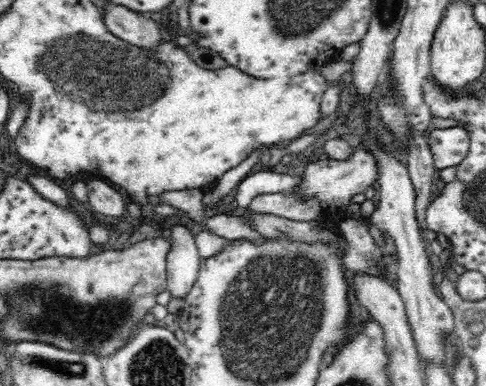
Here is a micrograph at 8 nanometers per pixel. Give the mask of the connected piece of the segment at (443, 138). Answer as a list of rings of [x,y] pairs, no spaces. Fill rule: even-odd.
[[[463,127],[433,129],[429,150],[438,171],[460,165],[469,152],[470,132]]]

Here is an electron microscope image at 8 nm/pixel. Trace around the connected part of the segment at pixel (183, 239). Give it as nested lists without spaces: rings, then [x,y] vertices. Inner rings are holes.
[[[176,226],[172,229],[173,241],[167,256],[167,286],[170,299],[184,299],[189,290],[196,283],[201,266],[202,257],[198,254],[195,245],[195,227],[190,230],[188,226]]]

